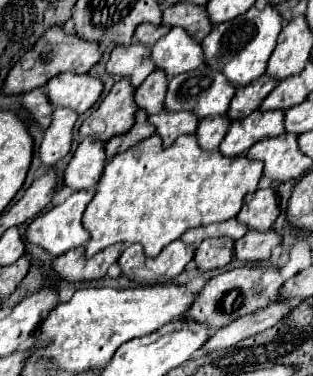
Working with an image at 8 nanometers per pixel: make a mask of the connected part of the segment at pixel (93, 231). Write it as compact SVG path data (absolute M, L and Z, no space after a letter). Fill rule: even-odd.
M151 135L143 143L137 143L125 153L119 153L107 161L105 171L97 183L95 197L83 213L83 227L91 235L89 243L85 245L85 257L89 259L115 243L139 243L147 257L155 257L163 247L179 239L189 229L233 219L243 205L243 197L257 189L261 171L263 163L249 161L245 155L227 159L219 151L203 151L197 145L195 135L183 135L167 149L161 147L159 135Z

